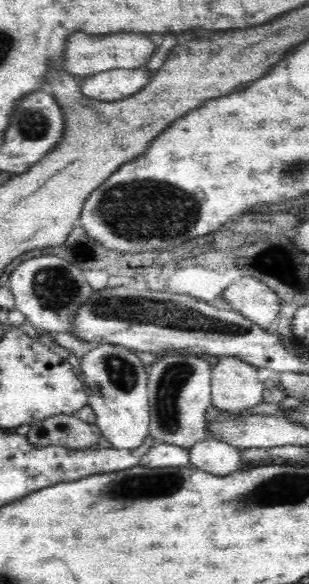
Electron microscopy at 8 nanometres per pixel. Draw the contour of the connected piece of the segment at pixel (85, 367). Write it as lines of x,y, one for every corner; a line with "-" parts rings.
101,343
86,344
87,350
80,360
79,374
85,382
88,394
88,405
96,415
94,424
102,433
106,445
117,449
135,449
149,437
150,409
148,402
148,368
144,367
146,357
123,345

